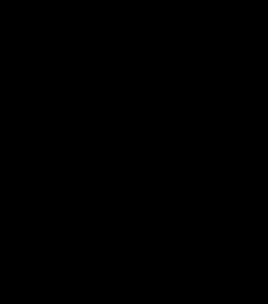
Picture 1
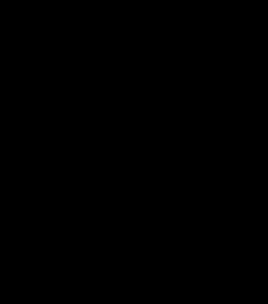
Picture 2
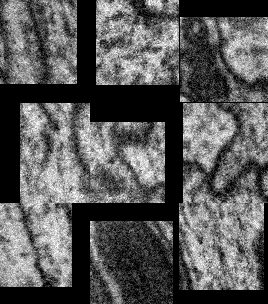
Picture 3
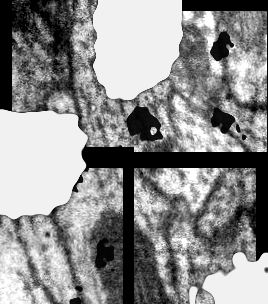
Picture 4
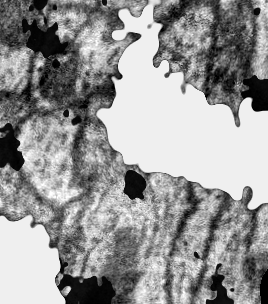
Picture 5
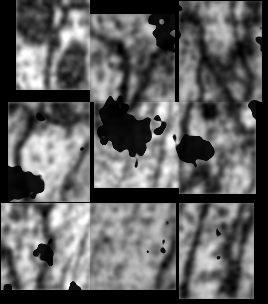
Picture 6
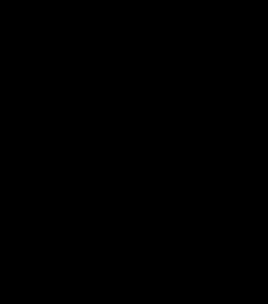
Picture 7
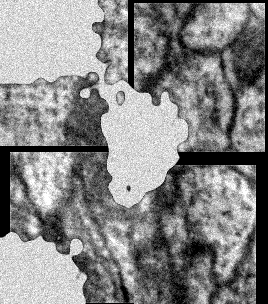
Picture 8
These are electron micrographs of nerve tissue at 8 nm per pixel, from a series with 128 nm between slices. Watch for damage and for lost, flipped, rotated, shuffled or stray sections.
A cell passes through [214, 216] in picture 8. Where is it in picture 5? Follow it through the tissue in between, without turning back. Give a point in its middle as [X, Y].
[45, 147]

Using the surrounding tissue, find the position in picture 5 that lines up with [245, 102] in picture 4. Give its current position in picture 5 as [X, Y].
[14, 81]

